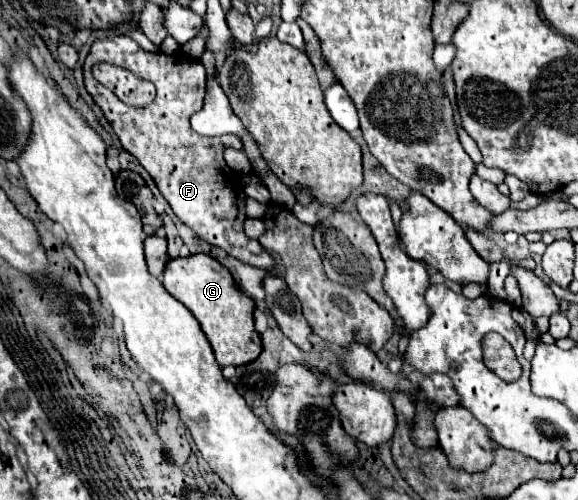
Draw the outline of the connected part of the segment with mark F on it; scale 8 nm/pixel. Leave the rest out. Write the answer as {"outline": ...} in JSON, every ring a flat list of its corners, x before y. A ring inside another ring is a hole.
{"outline":[[107,36,97,38,85,58,83,76,87,92,93,96,95,104,101,106,105,118,111,122,123,150,135,156,143,168,155,180,159,192,169,202,175,216,189,226,199,238,207,240,213,246,223,248,229,256,247,262,251,266,269,270,275,262,273,258,261,248,257,240,251,240,243,232,245,222,245,206,243,206,243,188,241,178,225,164,223,150,225,146,233,146,243,150,243,142,239,136,225,134,215,138,197,136,191,130,189,118,193,112,203,108,205,96,205,68,199,60,189,56,169,56,163,52,147,52,141,50,131,38,127,36],[97,62,111,62,115,66,127,68,137,72,139,78,149,80,157,88,157,98,147,108,133,108,121,102,111,90,103,88,93,76,91,66]]}

